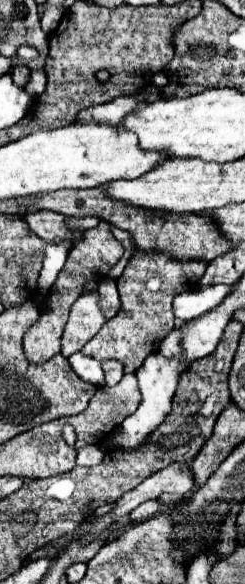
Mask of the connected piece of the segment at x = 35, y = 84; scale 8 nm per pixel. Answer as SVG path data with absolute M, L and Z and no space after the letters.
M44 67L36 69L31 73L29 85L27 85L27 93L43 93L47 85L47 78Z

